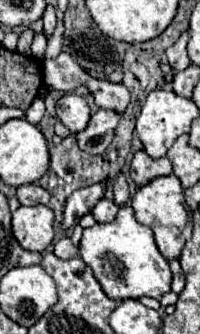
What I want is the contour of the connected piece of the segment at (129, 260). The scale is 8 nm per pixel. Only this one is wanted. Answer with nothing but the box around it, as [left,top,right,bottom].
[79,206,171,300]

